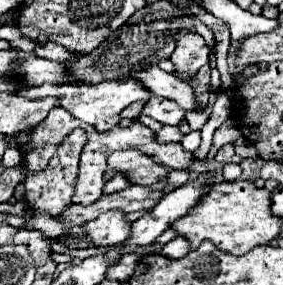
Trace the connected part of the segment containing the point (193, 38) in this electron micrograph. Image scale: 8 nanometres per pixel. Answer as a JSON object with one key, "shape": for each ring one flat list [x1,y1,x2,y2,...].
{"shape":[[189,31,181,35,169,59,175,65,175,73,179,73,183,81,187,81,209,61,209,49,199,33]]}

